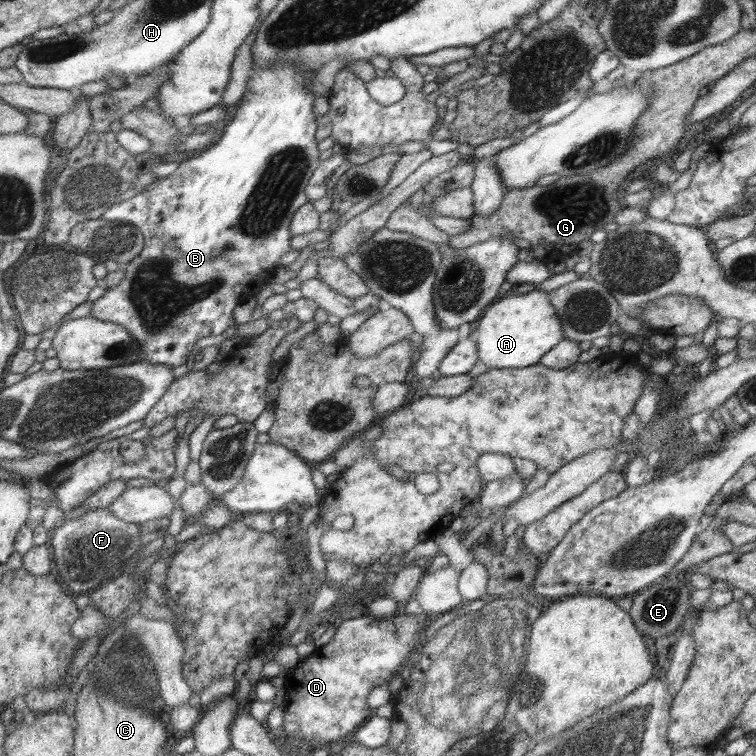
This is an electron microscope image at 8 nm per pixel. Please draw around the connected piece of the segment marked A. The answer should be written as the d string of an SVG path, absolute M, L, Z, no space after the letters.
M533 289L517 295L507 293L487 305L470 338L457 341L445 353L437 365L438 376L465 375L478 359L489 369L531 366L539 363L541 356L563 338L561 322L547 298L547 292Z

